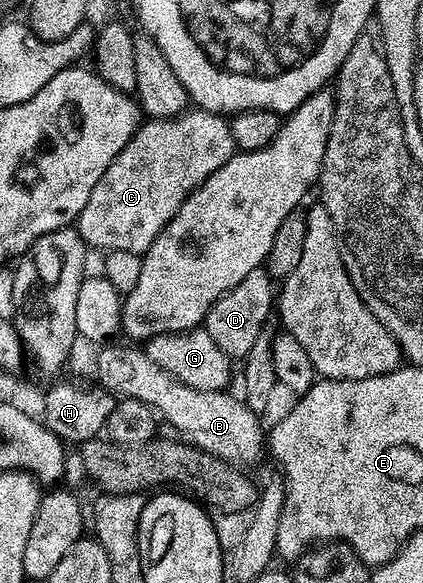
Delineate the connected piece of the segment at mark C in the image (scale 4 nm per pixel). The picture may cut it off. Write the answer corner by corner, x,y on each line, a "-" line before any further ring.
186,109
176,119
149,119
142,122
137,131
123,145
119,157
107,165
107,173
99,177
95,189
91,189
91,197
87,205
83,205
83,213
79,213
76,229
83,237
86,248
98,247
101,253
122,251
144,255
146,249
159,237
171,217
183,201
192,193
199,184
215,169
219,169
235,153
229,119
223,115
216,115
213,111
200,109

